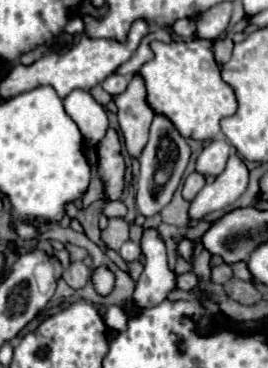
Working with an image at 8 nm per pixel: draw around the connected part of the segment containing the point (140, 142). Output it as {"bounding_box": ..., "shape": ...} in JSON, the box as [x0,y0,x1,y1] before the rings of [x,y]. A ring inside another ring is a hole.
{"bounding_box":[114,73,154,157],"shape":[[[134,73],[132,95],[118,95],[114,101],[118,105],[118,123],[126,139],[126,149],[132,157],[138,157],[148,141],[150,121],[154,117],[154,111],[146,105],[146,85],[142,85],[142,77]]]}

